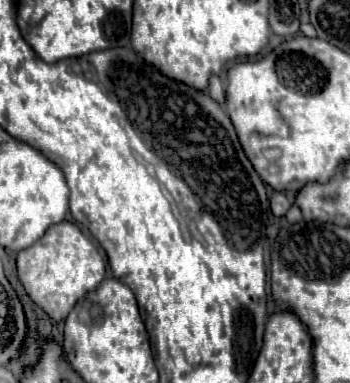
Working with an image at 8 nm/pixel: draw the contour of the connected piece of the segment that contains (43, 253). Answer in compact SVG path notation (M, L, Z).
M63 220L61 224L53 224L33 246L29 246L17 254L17 272L19 272L19 280L25 288L25 292L29 294L29 298L37 306L41 306L53 320L65 320L67 314L71 312L71 308L75 306L75 302L79 298L83 298L87 292L95 290L103 282L105 262L99 256L95 244L73 222Z

